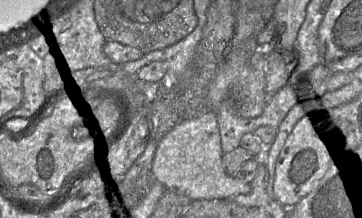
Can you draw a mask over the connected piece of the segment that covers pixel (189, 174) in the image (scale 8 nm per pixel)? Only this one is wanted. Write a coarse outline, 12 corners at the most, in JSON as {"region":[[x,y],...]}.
{"region":[[217,114],[159,140],[152,174],[192,201],[231,200],[251,183],[224,169]]}

